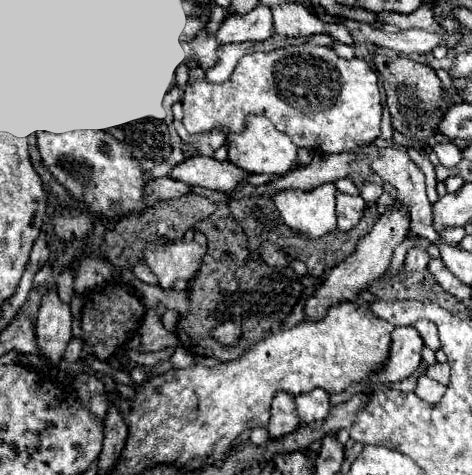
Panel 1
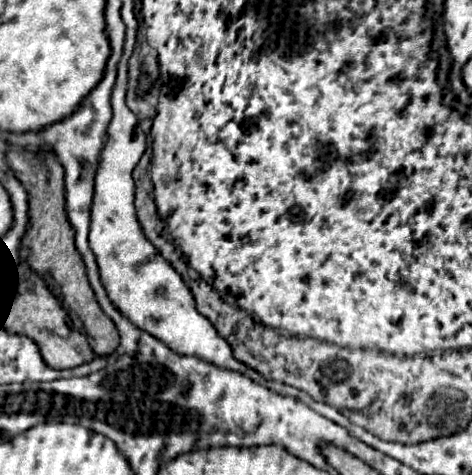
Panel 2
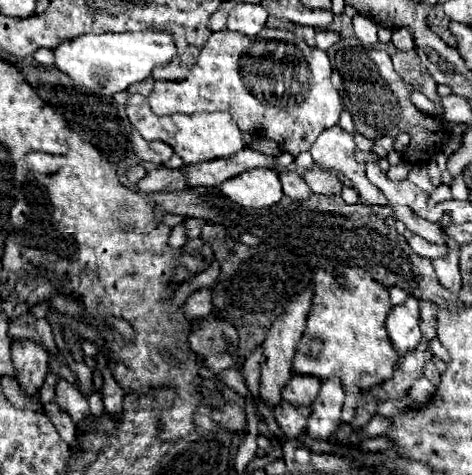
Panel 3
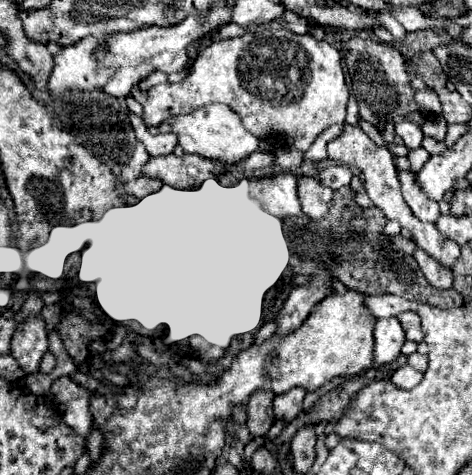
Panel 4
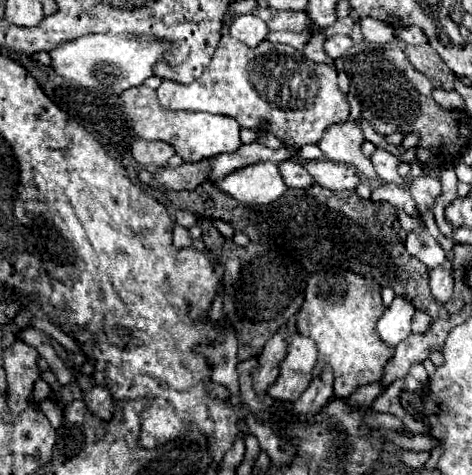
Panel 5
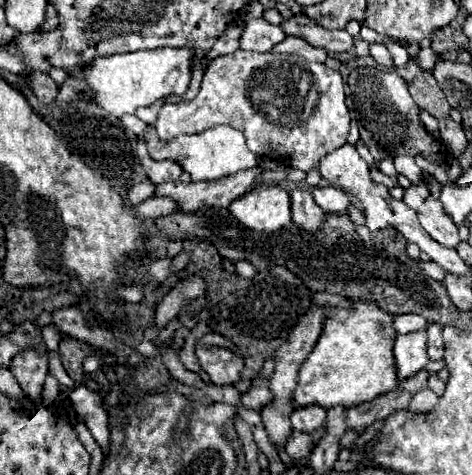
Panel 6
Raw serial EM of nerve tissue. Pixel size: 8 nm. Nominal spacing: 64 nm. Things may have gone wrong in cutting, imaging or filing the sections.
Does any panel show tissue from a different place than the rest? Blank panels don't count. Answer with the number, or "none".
2

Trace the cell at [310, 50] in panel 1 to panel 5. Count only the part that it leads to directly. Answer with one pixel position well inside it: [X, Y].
[271, 89]

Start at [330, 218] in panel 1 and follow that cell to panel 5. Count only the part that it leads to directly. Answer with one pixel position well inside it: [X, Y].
[262, 182]

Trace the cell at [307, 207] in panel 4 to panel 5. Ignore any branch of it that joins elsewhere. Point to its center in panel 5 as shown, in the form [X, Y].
[296, 177]

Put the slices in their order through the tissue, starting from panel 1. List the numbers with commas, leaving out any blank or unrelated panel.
1, 4, 6, 3, 5

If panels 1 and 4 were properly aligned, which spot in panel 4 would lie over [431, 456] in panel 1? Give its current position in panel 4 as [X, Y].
[408, 437]

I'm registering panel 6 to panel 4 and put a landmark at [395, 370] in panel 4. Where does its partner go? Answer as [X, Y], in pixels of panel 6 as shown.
[414, 391]

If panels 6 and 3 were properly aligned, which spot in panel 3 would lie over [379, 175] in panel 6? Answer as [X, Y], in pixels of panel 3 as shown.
[369, 152]

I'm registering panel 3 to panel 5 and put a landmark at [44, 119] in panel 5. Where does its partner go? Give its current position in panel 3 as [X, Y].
[39, 122]

